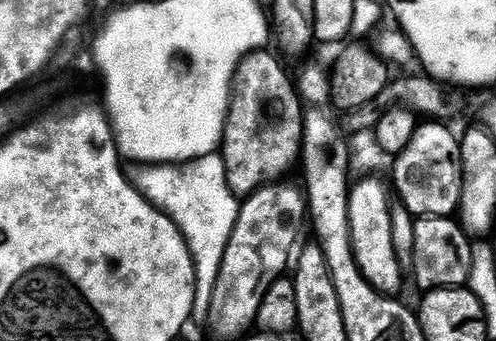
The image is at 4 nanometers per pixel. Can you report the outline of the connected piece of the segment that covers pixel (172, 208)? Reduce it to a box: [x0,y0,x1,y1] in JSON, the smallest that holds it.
[128,152,240,323]

